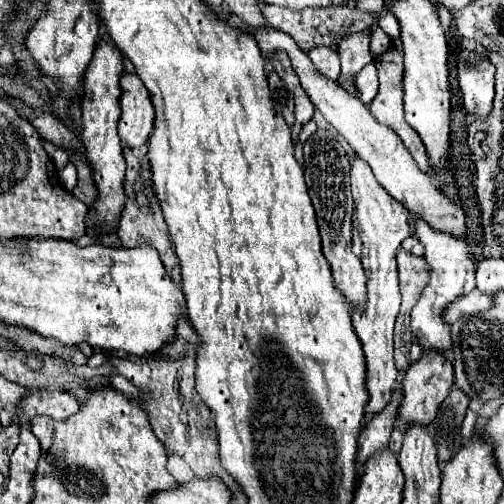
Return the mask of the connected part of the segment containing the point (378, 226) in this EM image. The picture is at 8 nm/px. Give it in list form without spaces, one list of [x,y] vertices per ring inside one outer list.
[[[360,157],[352,159],[352,171],[350,171],[350,185],[352,185],[352,197],[354,197],[354,227],[362,237],[362,265],[366,271],[366,285],[368,285],[368,299],[364,305],[358,305],[352,311],[352,325],[362,341],[364,357],[366,357],[366,369],[368,369],[368,391],[370,401],[366,405],[366,419],[372,417],[372,413],[378,413],[384,409],[388,397],[392,395],[392,389],[396,387],[398,371],[394,367],[392,359],[392,333],[394,333],[394,321],[400,311],[400,283],[398,283],[398,269],[396,269],[396,251],[400,249],[402,241],[414,235],[414,217],[412,213],[398,203],[374,177],[368,163],[364,163]]]

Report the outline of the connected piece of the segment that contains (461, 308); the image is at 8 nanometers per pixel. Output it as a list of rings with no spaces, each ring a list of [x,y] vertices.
[[[474,289],[472,293],[468,295],[462,295],[458,297],[456,301],[452,301],[444,313],[442,313],[442,319],[452,325],[454,321],[458,321],[460,317],[466,317],[466,315],[472,315],[472,313],[478,313],[478,311],[484,311],[490,307],[490,297],[480,293],[478,289]]]

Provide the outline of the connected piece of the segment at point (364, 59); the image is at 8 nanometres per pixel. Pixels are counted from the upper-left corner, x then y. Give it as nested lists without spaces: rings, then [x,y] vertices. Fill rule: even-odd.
[[[368,27],[366,31],[358,33],[358,35],[350,35],[344,41],[340,41],[338,45],[338,55],[340,55],[340,65],[342,65],[342,73],[336,79],[338,85],[344,85],[348,81],[348,77],[354,77],[366,63],[372,61],[370,51],[368,51],[368,43],[370,43],[370,33],[372,29]]]

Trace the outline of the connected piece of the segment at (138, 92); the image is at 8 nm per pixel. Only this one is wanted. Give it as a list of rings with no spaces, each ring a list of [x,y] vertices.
[[[124,73],[120,79],[120,107],[122,117],[118,123],[118,133],[124,145],[130,149],[142,147],[148,143],[154,131],[154,107],[150,101],[150,93],[144,89],[144,83],[134,73]]]

